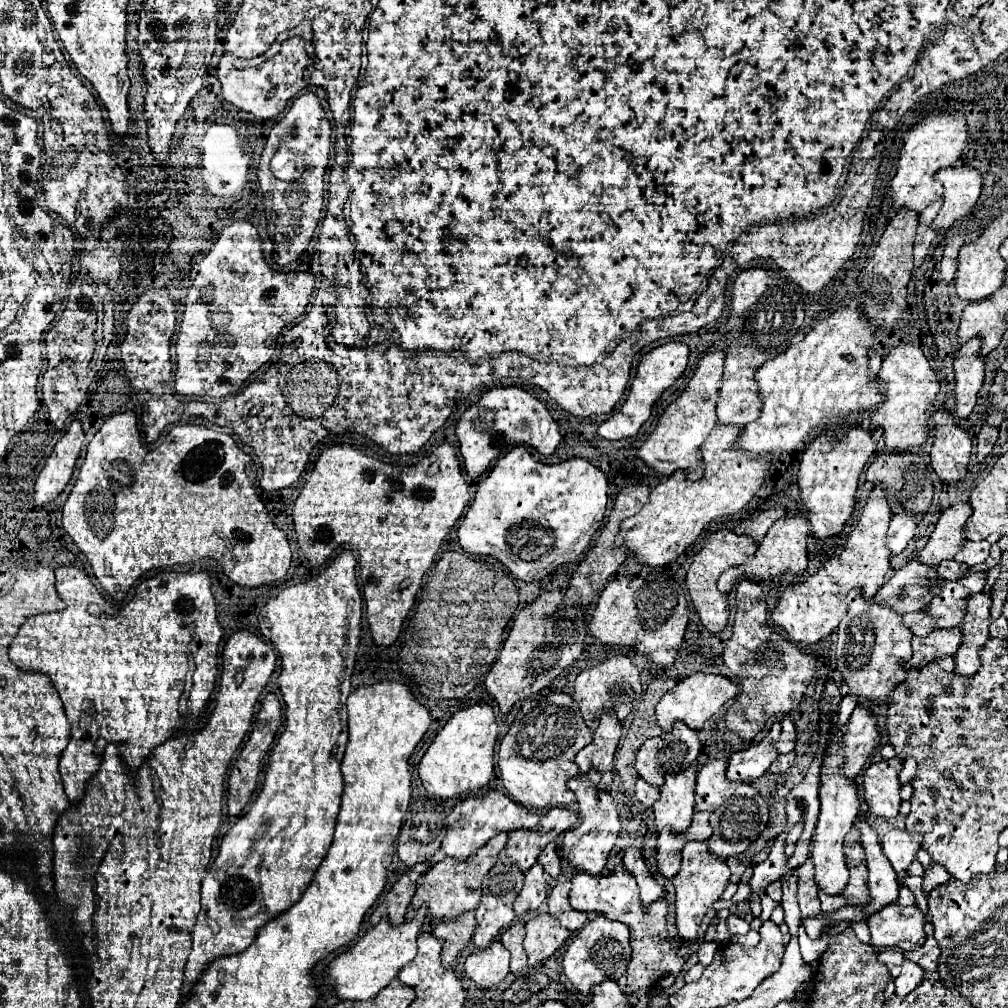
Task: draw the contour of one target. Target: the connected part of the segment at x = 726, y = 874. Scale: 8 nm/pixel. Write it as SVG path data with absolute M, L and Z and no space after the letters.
M688 842L682 850L682 868L672 878L676 888L676 918L678 918L678 934L684 940L698 938L698 926L702 924L704 914L712 908L712 904L722 896L726 884L730 882L730 868L724 860L712 856L708 852L706 842Z

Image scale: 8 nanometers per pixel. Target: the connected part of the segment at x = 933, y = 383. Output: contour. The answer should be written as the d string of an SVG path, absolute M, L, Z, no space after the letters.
M902 342L898 344L882 362L882 370L878 374L878 382L886 390L886 400L880 404L880 426L884 430L884 440L888 448L894 450L908 450L912 446L920 446L926 442L930 426L928 426L928 416L926 410L934 402L940 382L934 370L930 368L924 352L920 350L918 344L908 344Z

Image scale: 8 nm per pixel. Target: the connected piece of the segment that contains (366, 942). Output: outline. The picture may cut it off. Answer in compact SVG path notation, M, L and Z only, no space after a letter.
M420 908L416 916L404 924L392 926L388 918L382 918L378 926L368 930L356 946L352 946L348 952L340 954L332 960L326 974L330 980L334 980L334 988L340 1000L370 1000L374 998L386 984L390 984L400 968L416 956L416 938L420 934L420 928L428 916L428 908Z

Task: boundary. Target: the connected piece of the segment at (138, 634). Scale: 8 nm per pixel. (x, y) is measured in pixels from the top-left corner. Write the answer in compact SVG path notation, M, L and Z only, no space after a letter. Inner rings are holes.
M74 566L56 568L56 590L58 596L66 600L68 608L28 618L12 640L8 654L12 664L20 670L48 676L64 704L66 716L72 724L72 738L60 758L60 776L70 804L76 804L84 798L88 780L96 776L104 748L110 742L122 744L119 755L130 774L136 774L156 746L178 736L178 732L172 734L172 730L182 718L182 698L184 716L192 718L192 722L204 714L216 684L222 630L216 620L216 604L210 592L210 576L206 572L160 572L154 578L144 580L140 584L140 598L134 596L122 608L108 604L92 580Z

